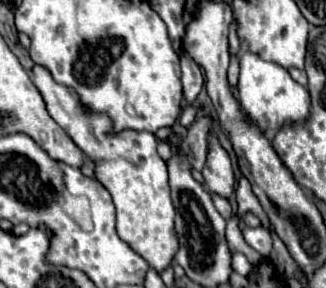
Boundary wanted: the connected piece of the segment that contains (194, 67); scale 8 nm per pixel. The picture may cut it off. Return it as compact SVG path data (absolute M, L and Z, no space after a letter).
M184 48L184 54L180 56L180 66L182 66L182 86L184 86L184 98L188 102L192 102L198 92L202 90L204 86L204 76L202 76L202 70L200 66L188 56L186 48Z

